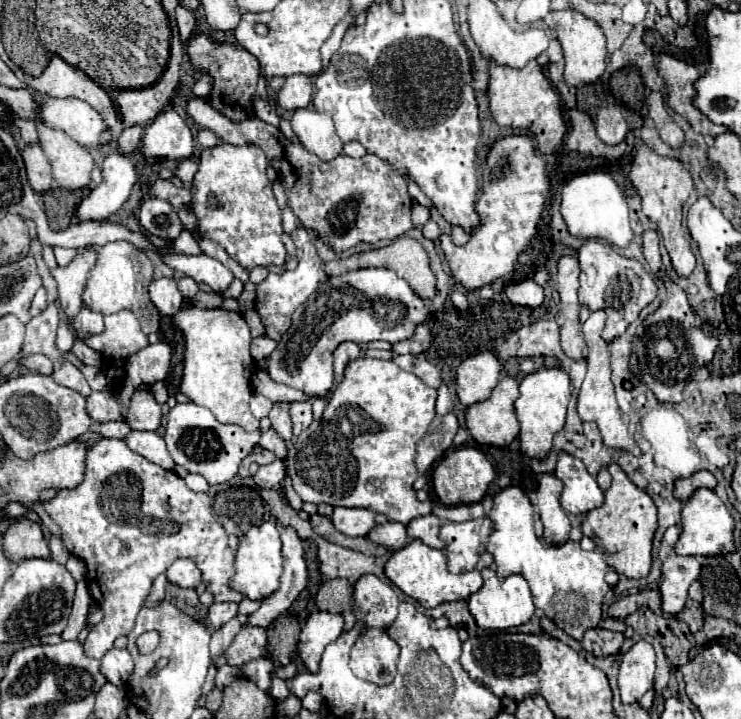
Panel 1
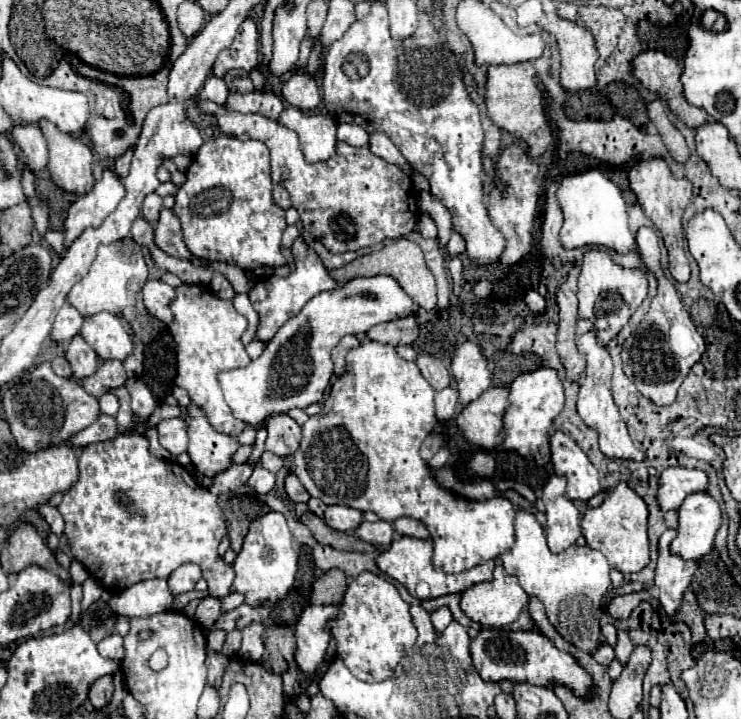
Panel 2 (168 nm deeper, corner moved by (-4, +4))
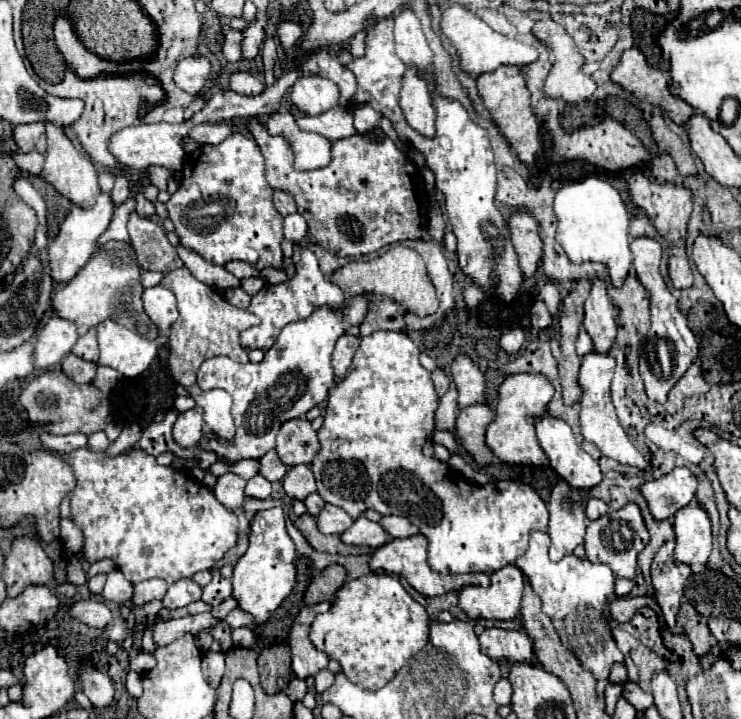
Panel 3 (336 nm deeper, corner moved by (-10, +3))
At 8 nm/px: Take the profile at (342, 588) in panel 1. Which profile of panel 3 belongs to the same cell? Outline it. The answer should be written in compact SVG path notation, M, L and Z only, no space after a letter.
M339 564L327 566L321 574L317 574L311 580L303 602L305 604L317 604L317 602L323 602L323 600L331 602L335 598L335 592L343 586L345 580L347 580L347 572L345 572L343 566L339 566Z

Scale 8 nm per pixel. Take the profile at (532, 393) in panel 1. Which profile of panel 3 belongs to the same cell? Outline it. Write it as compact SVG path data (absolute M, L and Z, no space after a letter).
M511 374L501 382L497 392L499 400L495 408L495 418L485 432L487 448L503 464L525 464L525 466L547 464L549 460L535 438L535 426L531 424L531 418L547 414L547 404L553 398L551 382L541 374Z

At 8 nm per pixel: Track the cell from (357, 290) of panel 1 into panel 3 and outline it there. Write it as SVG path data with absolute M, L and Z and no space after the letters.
M353 296L339 310L319 308L309 318L287 324L271 350L265 352L265 358L259 364L241 364L227 356L215 356L201 364L197 378L203 390L223 388L233 396L233 420L237 426L237 434L229 440L207 438L205 434L199 440L201 450L211 450L229 462L237 462L243 458L259 460L265 452L275 448L275 436L283 422L291 418L303 418L307 410L319 406L327 400L327 392L333 386L333 368L331 368L331 352L339 336L345 334L349 326L359 326L365 320L369 300L377 296Z

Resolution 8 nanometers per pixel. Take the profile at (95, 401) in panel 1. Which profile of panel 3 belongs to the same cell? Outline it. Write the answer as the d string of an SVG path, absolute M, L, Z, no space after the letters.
M69 354L69 356L63 360L61 368L63 368L63 372L67 374L67 378L71 378L73 382L77 382L77 384L89 384L89 382L93 382L93 378L95 378L95 368L97 368L97 364L87 362L87 360L81 360L81 358L75 356L75 354Z

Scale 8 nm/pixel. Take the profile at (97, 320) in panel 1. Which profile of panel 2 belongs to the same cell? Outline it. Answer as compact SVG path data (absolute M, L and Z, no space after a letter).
M107 311L95 313L93 317L85 317L79 333L103 361L123 361L133 351L133 339L125 333L119 319Z

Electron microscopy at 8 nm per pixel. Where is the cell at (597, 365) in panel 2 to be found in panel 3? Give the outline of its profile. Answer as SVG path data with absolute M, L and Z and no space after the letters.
M591 352L583 358L581 362L581 370L579 370L579 386L583 390L581 394L581 432L583 438L587 442L593 442L605 456L627 464L627 466L637 466L637 468L645 468L645 458L641 456L641 452L629 442L627 432L623 430L623 426L617 420L613 402L611 402L611 378L613 378L613 370L615 370L615 358L609 354L597 354Z

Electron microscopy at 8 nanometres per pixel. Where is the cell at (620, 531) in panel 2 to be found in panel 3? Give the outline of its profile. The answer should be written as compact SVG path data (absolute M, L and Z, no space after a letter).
M627 504L621 510L609 512L599 520L589 522L587 534L585 534L585 558L593 564L607 564L617 578L635 578L635 568L637 568L637 556L639 552L647 546L649 542L649 532L645 528L645 522L641 518L641 512L637 504Z

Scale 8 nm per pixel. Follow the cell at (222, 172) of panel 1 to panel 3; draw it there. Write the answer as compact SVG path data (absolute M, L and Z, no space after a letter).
M233 134L231 138L227 138L217 146L199 146L185 156L181 170L181 184L177 192L171 194L165 206L171 222L175 224L175 234L179 236L179 242L187 250L197 252L211 264L223 266L225 262L241 260L255 266L257 270L263 270L263 268L281 268L283 264L283 252L281 252L283 216L275 210L271 196L273 188L265 180L265 160L257 142L243 134Z

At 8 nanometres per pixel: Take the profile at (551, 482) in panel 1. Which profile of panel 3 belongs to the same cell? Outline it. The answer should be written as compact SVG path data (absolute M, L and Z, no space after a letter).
M561 480L551 492L549 516L549 558L553 562L559 562L563 556L571 554L579 544L583 544L585 538L587 518L579 490Z

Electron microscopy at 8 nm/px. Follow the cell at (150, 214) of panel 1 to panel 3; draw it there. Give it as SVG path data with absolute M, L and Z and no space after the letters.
M139 194L139 198L135 198L135 202L137 202L137 206L135 206L135 212L137 212L139 216L153 216L153 214L155 214L155 208L153 208L153 204L151 204L149 200L145 200L141 194Z

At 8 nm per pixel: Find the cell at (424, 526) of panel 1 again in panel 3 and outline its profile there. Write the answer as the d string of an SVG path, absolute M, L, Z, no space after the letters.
M381 516L379 524L383 526L383 530L387 530L387 534L391 538L407 538L417 534L419 530L403 516Z

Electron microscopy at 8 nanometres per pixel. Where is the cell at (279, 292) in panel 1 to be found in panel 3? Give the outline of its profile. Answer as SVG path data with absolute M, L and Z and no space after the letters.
M295 244L293 246L293 264L295 264L295 276L291 280L277 284L277 286L265 284L261 288L261 292L251 298L251 304L247 310L253 312L261 320L261 324L253 326L241 334L243 348L259 348L259 350L267 352L273 346L273 342L277 340L277 334L281 332L281 328L287 326L289 322L309 318L313 310L323 308L323 306L329 306L333 310L343 306L343 302L345 302L343 290L323 276L323 272L319 270L317 258L309 248Z

